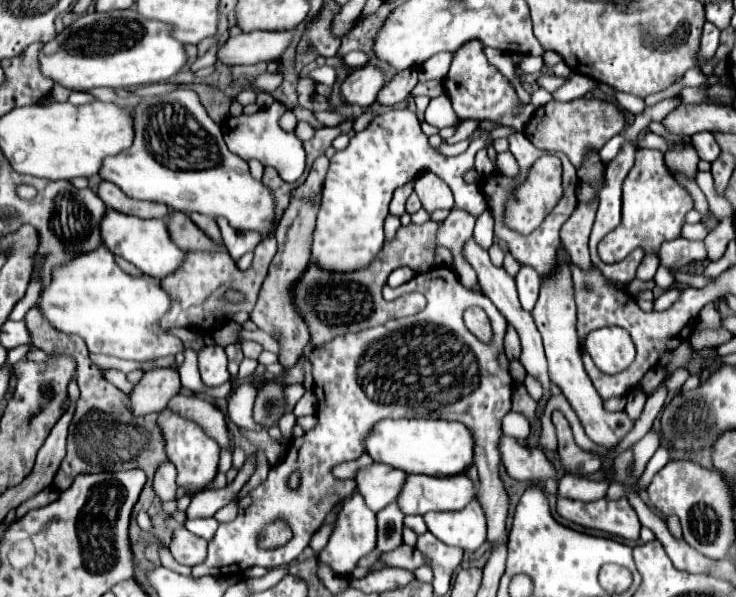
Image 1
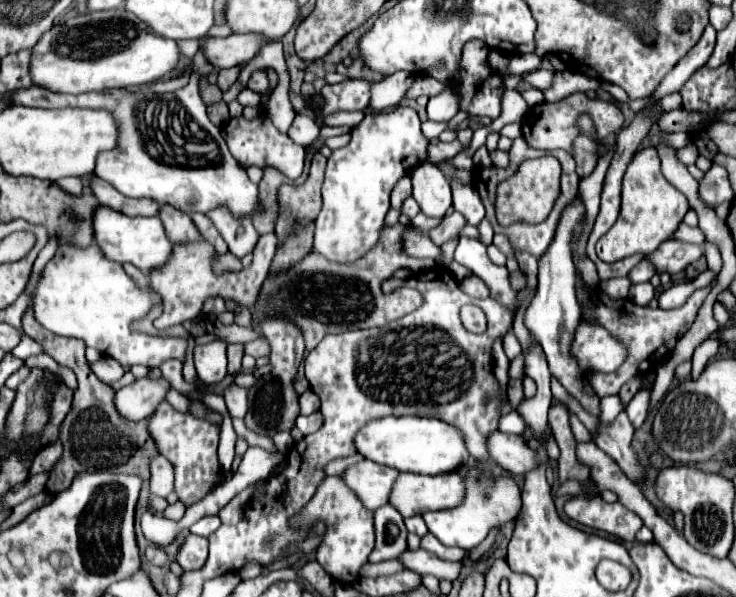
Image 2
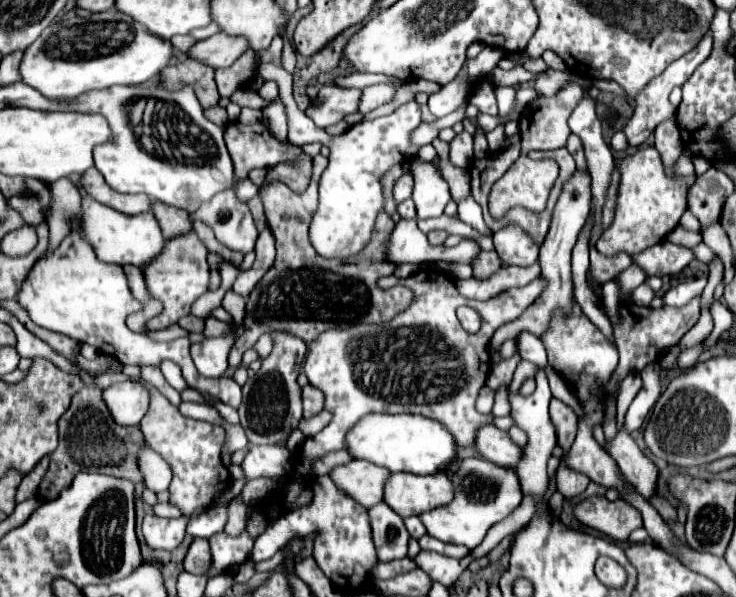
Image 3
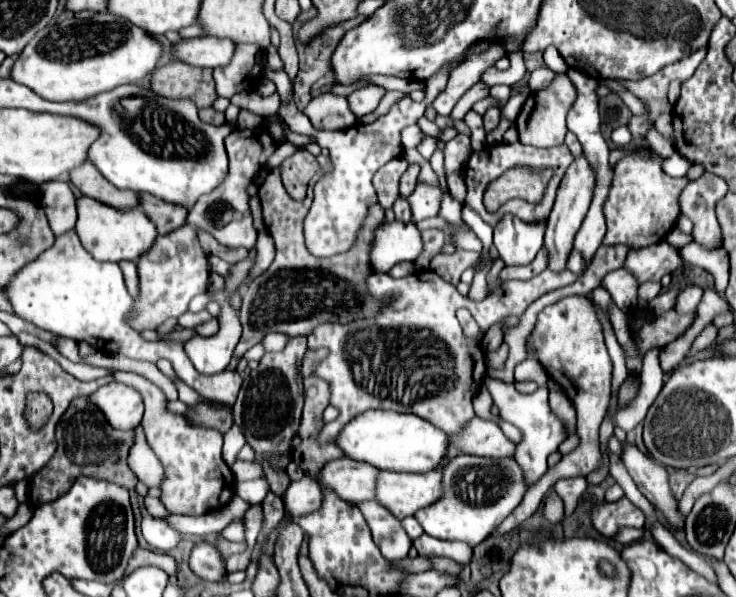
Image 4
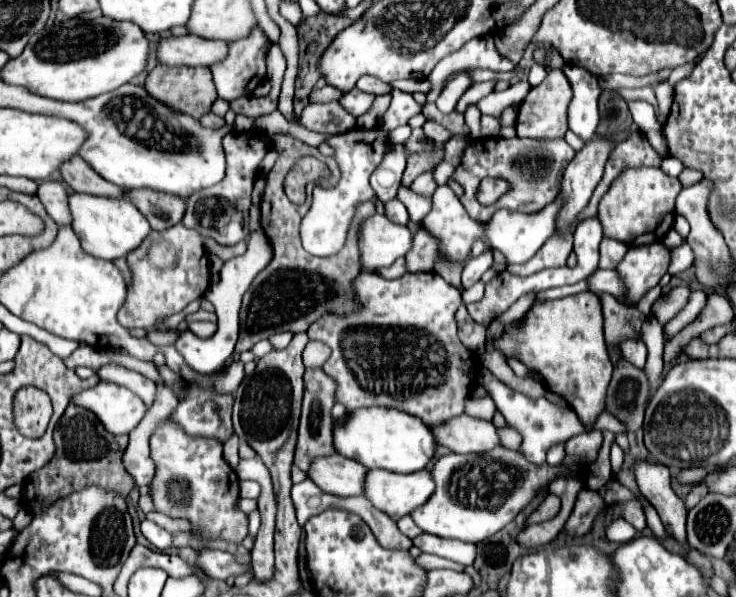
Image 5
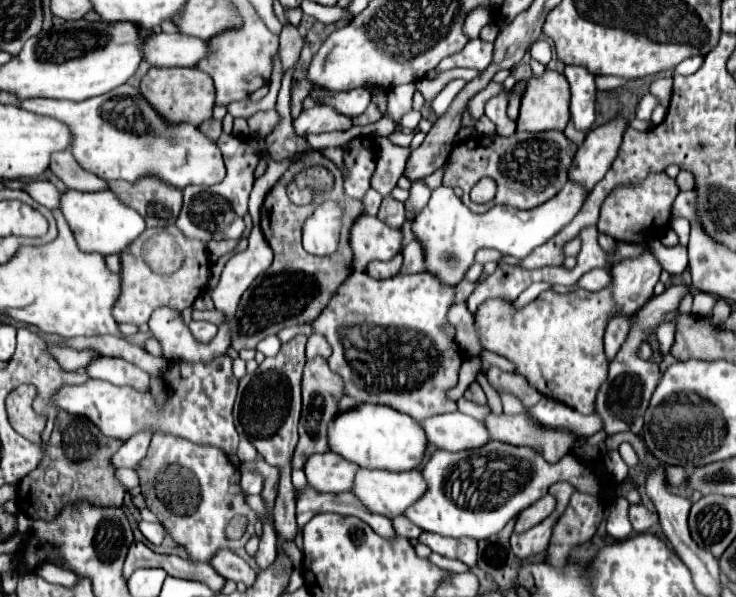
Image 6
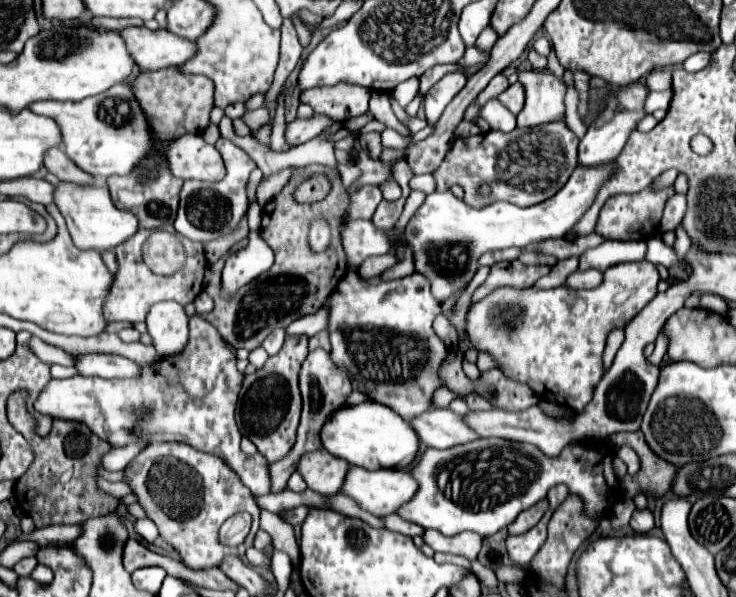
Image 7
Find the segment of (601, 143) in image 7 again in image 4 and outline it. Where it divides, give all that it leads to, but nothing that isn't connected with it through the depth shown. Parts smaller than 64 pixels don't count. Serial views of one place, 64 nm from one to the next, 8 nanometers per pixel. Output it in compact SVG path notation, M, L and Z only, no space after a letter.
M584 156L572 162L568 172L564 174L564 180L560 182L558 196L556 196L554 208L550 212L546 234L544 234L544 250L548 252L548 270L552 270L556 274L566 270L568 256L574 248L574 236L580 230L582 220L584 220L590 200L592 200L592 184L594 184L594 172L592 172L592 168L588 168L588 160L584 160Z

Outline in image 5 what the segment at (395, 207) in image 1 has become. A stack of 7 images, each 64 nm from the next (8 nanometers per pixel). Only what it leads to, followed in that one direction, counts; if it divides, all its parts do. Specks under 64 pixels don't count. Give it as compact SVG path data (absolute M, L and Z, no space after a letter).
M432 144L432 148L424 154L412 154L408 158L408 166L404 170L404 176L402 176L402 186L404 188L410 188L414 178L418 178L422 172L430 170L436 166L436 162L440 162L444 156L442 150L436 150L436 144Z

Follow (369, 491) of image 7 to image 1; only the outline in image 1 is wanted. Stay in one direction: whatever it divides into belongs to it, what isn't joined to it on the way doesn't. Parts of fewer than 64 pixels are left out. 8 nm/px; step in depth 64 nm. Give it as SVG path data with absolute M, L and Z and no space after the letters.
M410 474L398 506L404 514L454 512L466 508L474 496L474 484L466 474L448 478Z

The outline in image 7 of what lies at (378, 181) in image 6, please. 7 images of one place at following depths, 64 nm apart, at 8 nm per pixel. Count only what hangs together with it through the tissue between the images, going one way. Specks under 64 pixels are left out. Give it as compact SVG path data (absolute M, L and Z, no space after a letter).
M382 148L382 154L380 154L380 162L384 164L384 168L390 172L388 180L392 180L392 172L396 168L398 162L402 162L406 158L406 150L394 150L394 148Z

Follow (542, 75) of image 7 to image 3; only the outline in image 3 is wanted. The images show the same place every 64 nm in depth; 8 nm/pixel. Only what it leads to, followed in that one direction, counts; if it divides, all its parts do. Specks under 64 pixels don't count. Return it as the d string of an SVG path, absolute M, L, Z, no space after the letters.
M570 84L568 88L564 88L564 92L560 92L560 96L554 98L546 98L540 96L534 102L530 102L526 106L526 110L522 112L518 124L520 124L520 138L522 138L522 150L530 152L530 150L554 150L554 148L564 148L570 136L570 128L568 128L568 118L574 112L576 104L584 98L584 92L578 84Z

